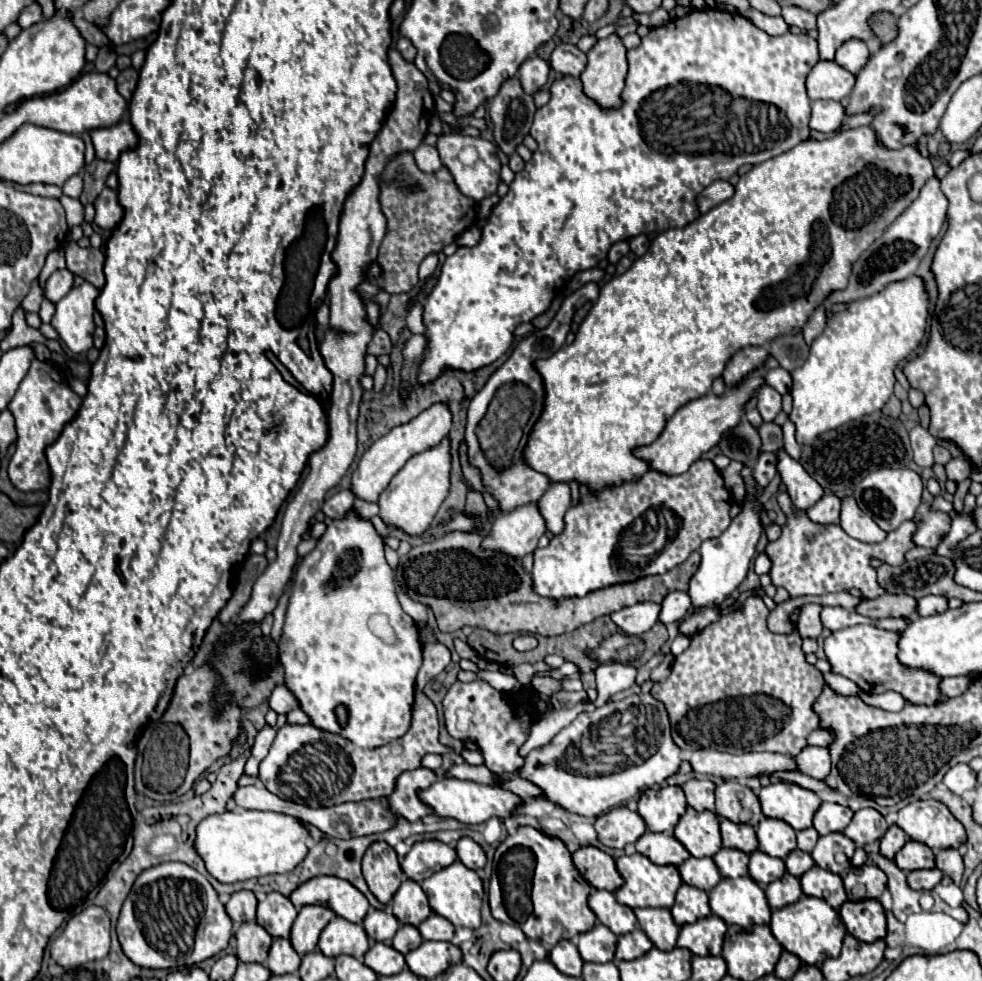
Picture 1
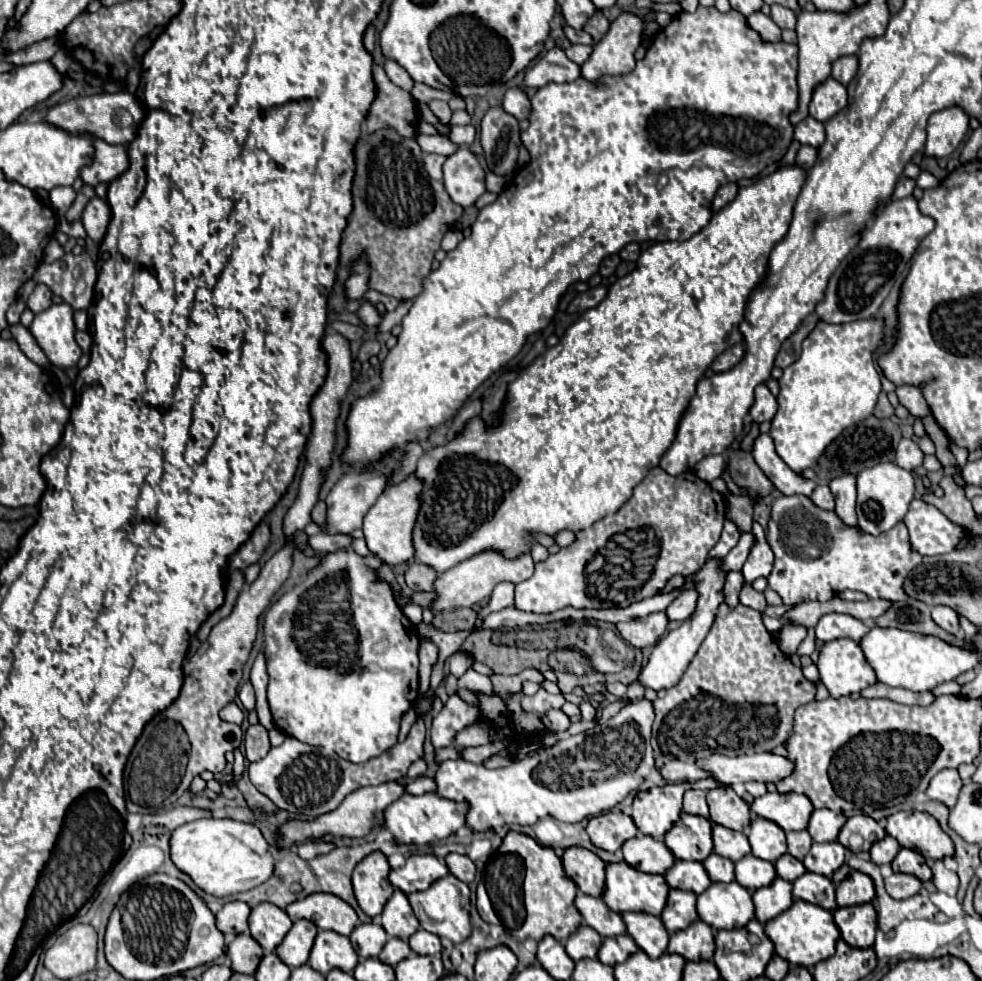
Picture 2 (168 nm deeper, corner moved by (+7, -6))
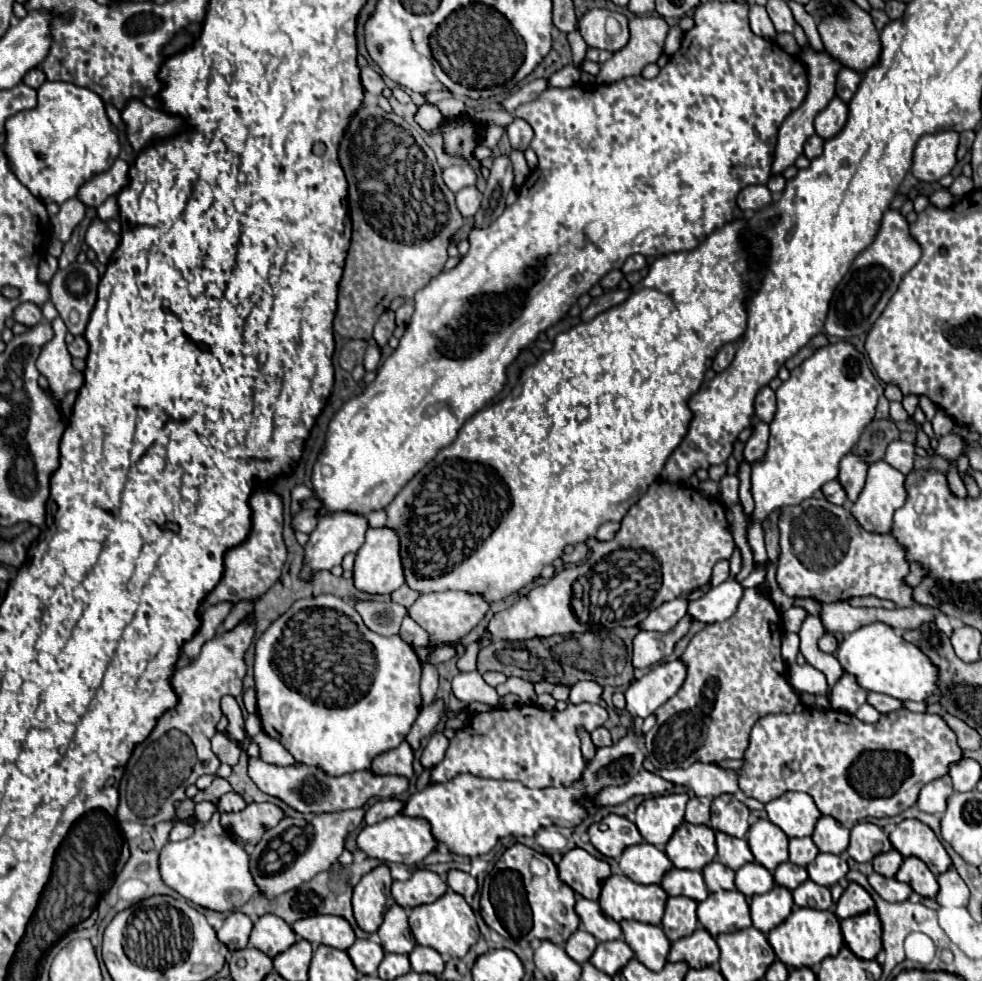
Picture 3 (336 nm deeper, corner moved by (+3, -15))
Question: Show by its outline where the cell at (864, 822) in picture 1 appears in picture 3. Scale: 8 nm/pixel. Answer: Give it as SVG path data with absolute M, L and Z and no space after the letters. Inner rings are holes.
M858 823L850 833L850 847L848 855L856 863L868 863L876 855L890 851L892 845L888 835L874 823Z

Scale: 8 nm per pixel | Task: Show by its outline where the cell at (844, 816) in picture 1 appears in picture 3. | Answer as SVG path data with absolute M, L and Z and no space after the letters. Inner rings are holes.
M820 817L812 839L822 853L840 855L850 843L850 831L842 823L836 823L836 819L832 817Z

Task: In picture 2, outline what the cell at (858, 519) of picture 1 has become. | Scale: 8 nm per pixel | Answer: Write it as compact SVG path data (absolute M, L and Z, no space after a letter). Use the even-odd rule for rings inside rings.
M854 476L836 478L836 480L830 482L830 490L832 490L834 500L836 500L836 508L834 510L836 510L838 518L846 526L858 528L856 512L854 512L854 506L856 506L856 478Z

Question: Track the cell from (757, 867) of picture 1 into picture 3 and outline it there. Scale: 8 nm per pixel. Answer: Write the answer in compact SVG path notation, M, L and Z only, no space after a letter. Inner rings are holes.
M746 863L736 871L736 889L744 893L748 899L752 895L768 893L772 887L772 873L766 867L760 867L760 863Z

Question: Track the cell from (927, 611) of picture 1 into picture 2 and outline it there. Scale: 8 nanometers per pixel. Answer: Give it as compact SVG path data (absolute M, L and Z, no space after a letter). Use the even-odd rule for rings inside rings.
M934 606L932 608L932 620L946 630L948 634L958 634L960 632L960 624L958 624L958 616L952 608L948 606Z

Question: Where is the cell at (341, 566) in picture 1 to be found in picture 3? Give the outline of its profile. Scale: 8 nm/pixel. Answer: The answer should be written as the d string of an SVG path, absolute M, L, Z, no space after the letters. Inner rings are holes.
M320 595L296 601L256 641L254 687L262 729L282 743L298 761L340 777L370 769L376 755L398 747L416 721L420 699L420 659L400 635L382 637L370 631L358 611L340 597Z

